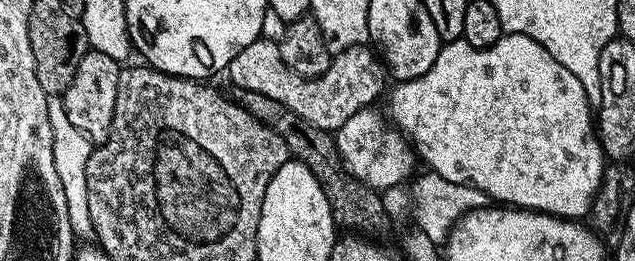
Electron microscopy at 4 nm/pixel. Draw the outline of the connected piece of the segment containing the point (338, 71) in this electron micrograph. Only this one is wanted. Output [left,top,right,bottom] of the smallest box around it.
[228,37,387,132]

